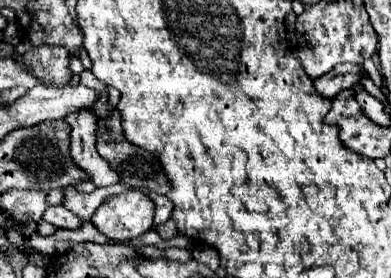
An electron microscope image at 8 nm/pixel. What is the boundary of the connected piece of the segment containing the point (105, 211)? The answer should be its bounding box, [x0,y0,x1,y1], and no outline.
[92,190,154,240]

